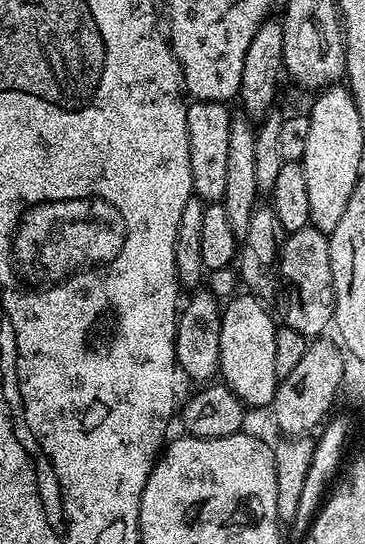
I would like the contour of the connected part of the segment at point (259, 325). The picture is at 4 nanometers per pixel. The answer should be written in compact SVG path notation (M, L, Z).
M255 295L236 297L223 306L220 315L220 367L219 376L223 384L238 395L245 406L271 406L278 378L274 371L274 335L278 328L272 322L263 300Z

